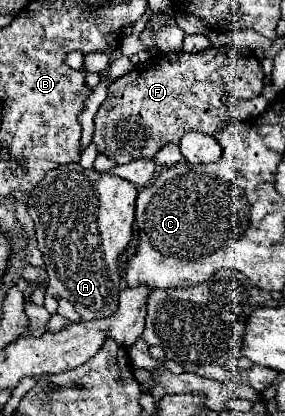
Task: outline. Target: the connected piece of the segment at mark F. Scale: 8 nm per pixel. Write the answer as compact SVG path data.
M218 46L206 48L202 56L188 52L168 52L154 54L148 62L142 62L132 68L126 76L110 82L108 98L102 102L100 110L94 116L94 136L98 152L114 160L116 164L128 164L132 160L152 160L158 150L166 144L178 144L180 138L194 130L202 134L216 134L228 120L228 100L230 98L254 98L262 94L264 88L264 72L254 54L246 54L244 48L236 46Z

